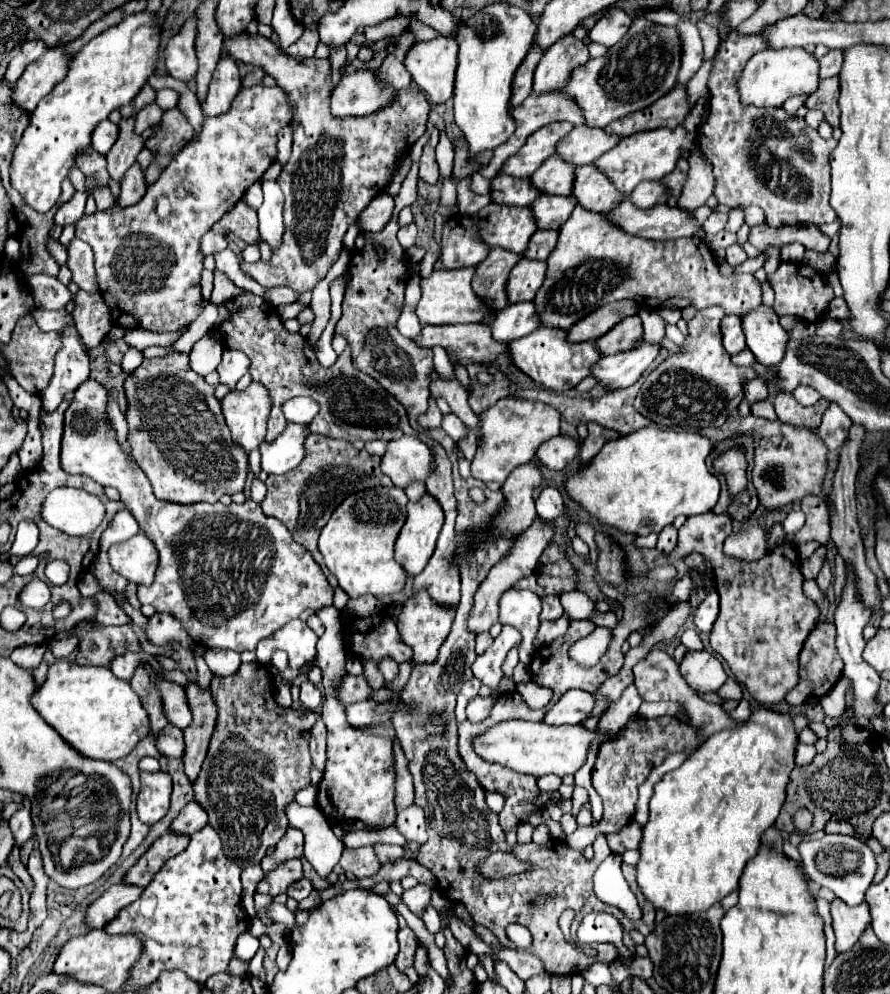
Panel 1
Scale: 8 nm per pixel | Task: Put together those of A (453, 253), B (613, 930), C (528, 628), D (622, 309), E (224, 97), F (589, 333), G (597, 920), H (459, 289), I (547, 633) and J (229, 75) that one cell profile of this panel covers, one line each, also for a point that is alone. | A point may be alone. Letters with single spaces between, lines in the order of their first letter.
A
B G
C
D F
E J
H
I

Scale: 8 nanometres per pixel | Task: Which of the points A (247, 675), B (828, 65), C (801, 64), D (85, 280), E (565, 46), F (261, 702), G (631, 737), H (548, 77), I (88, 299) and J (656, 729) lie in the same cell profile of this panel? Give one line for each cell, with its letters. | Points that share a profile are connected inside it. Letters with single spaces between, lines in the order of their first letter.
A F
B
C
D
E H
G J
I

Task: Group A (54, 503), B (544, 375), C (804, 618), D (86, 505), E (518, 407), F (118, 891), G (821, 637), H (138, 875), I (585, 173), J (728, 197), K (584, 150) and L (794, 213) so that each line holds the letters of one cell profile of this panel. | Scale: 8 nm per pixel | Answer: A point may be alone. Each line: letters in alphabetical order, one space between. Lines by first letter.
A D
B
C
E
F
G
H
I
J L
K

